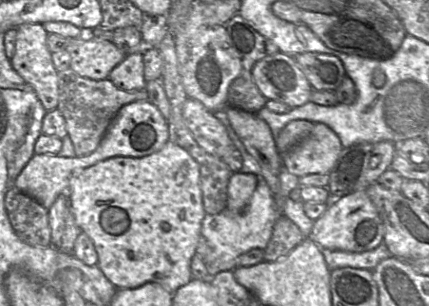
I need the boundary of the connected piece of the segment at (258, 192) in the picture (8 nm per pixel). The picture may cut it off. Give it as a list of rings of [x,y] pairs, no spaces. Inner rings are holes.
[[[225,110],[216,111],[214,115],[226,126],[230,139],[242,156],[243,163],[240,172],[254,174],[257,177],[257,186],[246,209],[242,213],[232,213],[228,209],[224,209],[219,214],[207,213],[205,215],[202,222],[201,234],[207,238],[211,247],[209,255],[204,258],[211,276],[215,276],[222,271],[233,271],[236,269],[238,267],[238,257],[251,249],[258,248],[264,250],[272,237],[276,220],[280,216],[259,164],[246,151],[243,143],[234,132]]]

